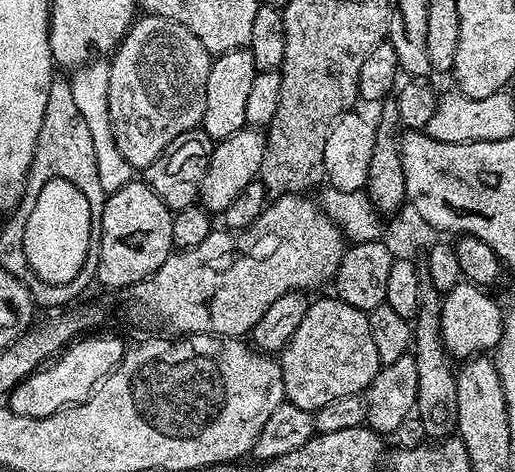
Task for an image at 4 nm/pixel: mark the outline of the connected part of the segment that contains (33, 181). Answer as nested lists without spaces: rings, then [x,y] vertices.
[[[52,82],[50,93],[46,97],[46,113],[42,117],[42,129],[38,133],[34,157],[28,170],[28,182],[24,184],[24,196],[32,197],[36,189],[52,177],[68,177],[70,181],[74,181],[72,177],[76,177],[76,185],[78,189],[82,189],[82,193],[86,193],[89,197],[91,195],[106,197],[101,184],[84,189],[84,175],[98,175],[98,157],[88,157],[90,153],[94,153],[94,140],[90,138],[90,129],[86,125],[86,120],[82,118],[82,113],[78,113],[71,82]]]

